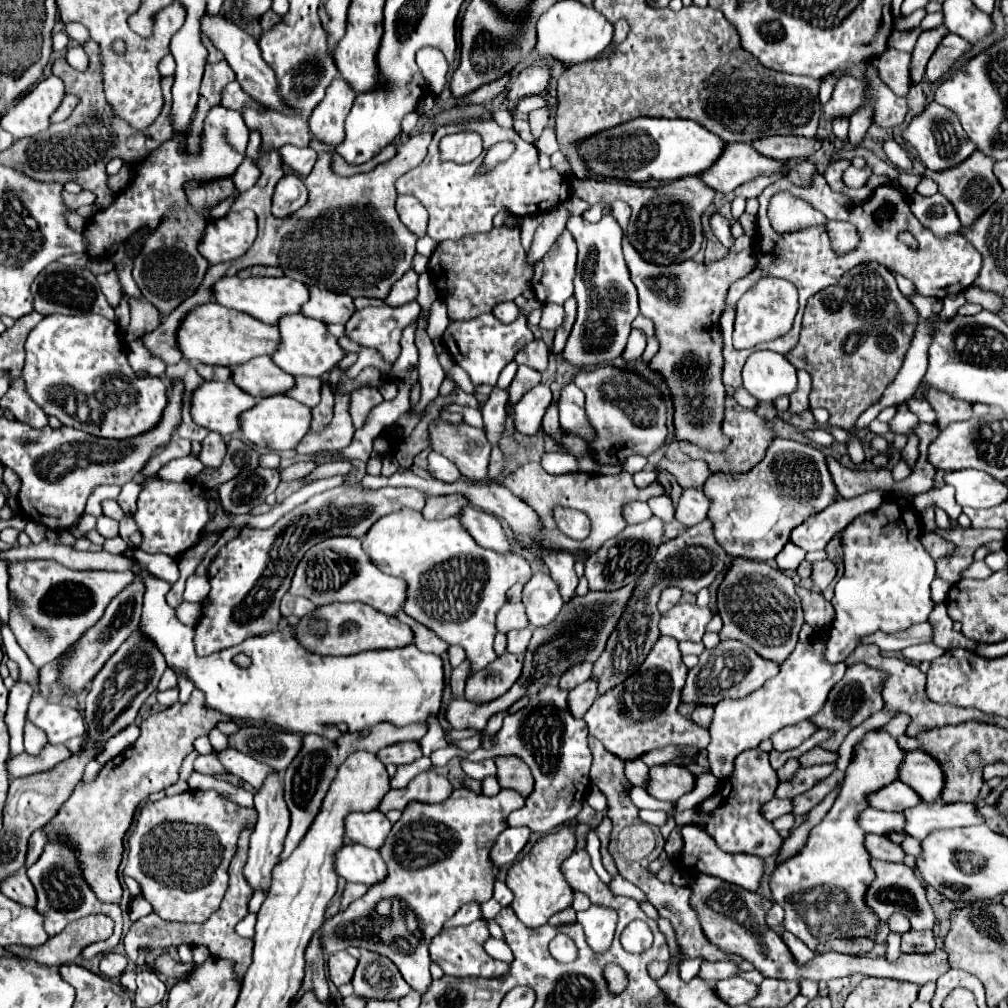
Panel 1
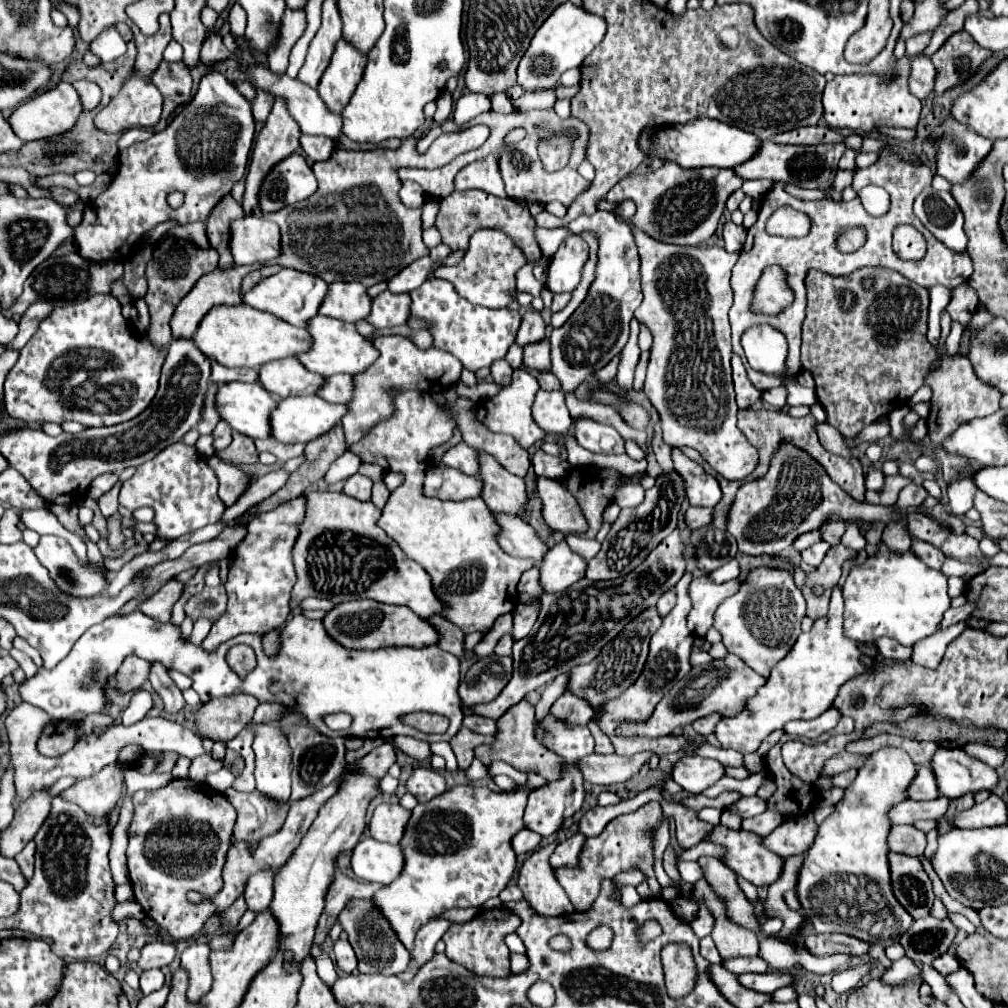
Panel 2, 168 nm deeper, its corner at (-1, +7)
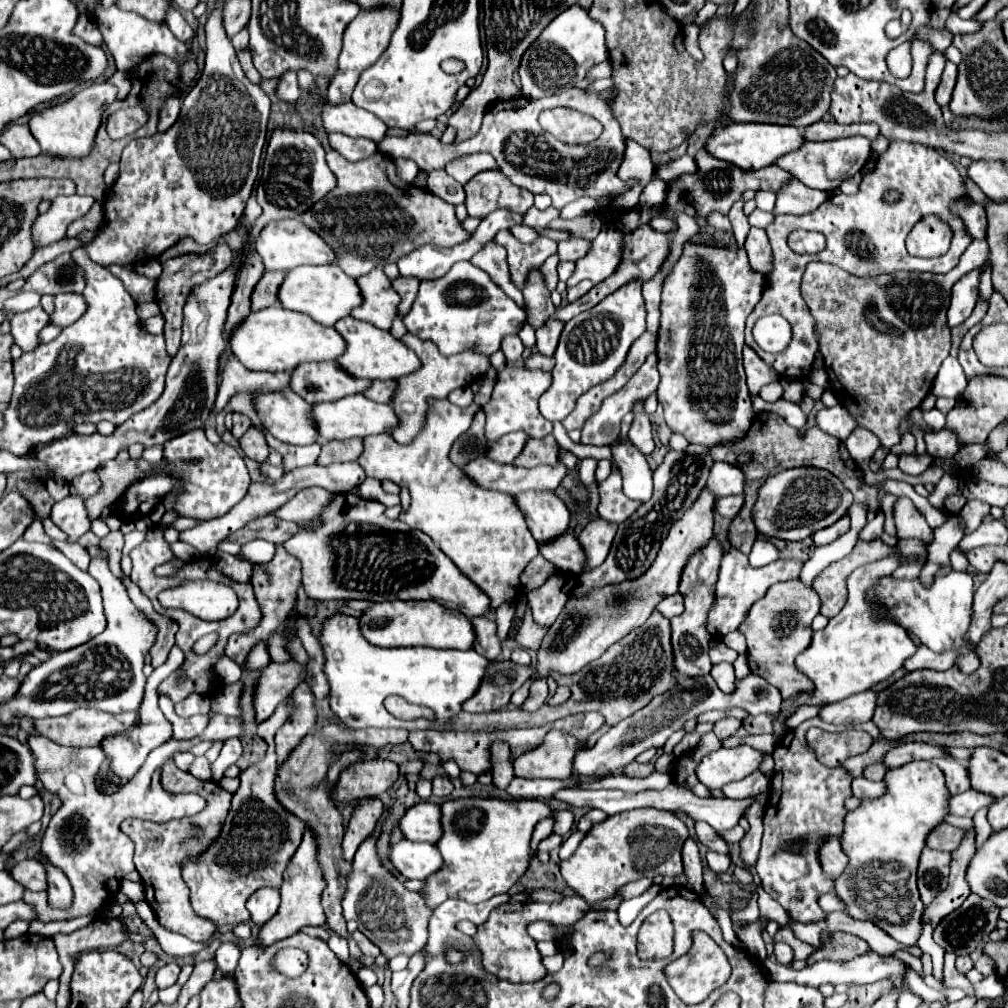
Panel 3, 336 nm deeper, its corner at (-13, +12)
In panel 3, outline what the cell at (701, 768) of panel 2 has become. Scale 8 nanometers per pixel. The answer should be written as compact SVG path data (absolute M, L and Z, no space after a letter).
M737 746L737 748L719 748L707 754L697 766L697 778L709 790L721 788L727 782L741 780L747 774L759 768L763 752L753 750L751 746Z

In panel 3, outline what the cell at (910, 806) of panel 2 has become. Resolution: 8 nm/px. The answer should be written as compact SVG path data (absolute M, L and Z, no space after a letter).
M967 790L961 794L951 794L949 796L949 812L955 816L969 816L973 818L973 814L983 808L983 806L991 806L993 798L987 794L979 794L975 790Z

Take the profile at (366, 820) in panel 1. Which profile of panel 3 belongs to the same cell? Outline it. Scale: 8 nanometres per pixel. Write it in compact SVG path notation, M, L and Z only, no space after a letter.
M419 802L411 806L405 816L399 820L399 830L407 840L413 842L431 842L435 844L439 830L439 806L431 802Z

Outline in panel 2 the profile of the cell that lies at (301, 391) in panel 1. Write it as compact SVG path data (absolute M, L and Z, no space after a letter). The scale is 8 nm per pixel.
M333 375L327 379L325 387L317 393L329 403L349 403L353 399L353 377L351 375Z

